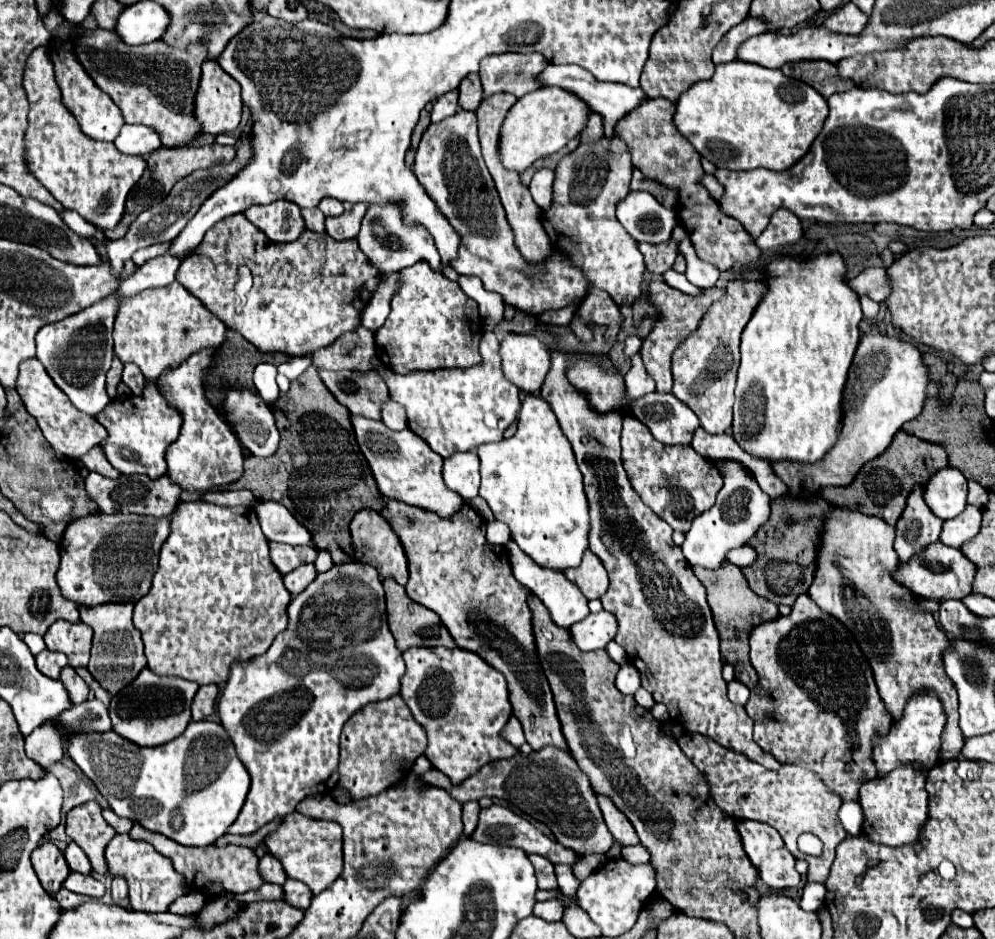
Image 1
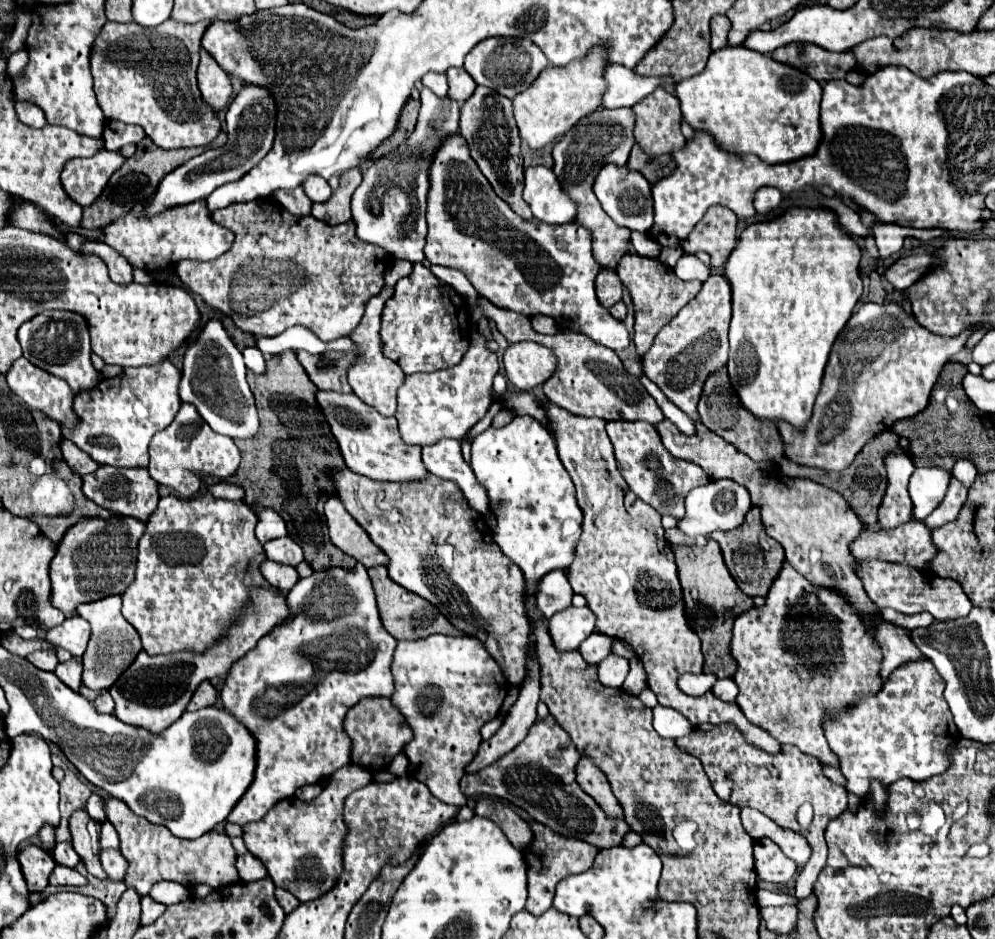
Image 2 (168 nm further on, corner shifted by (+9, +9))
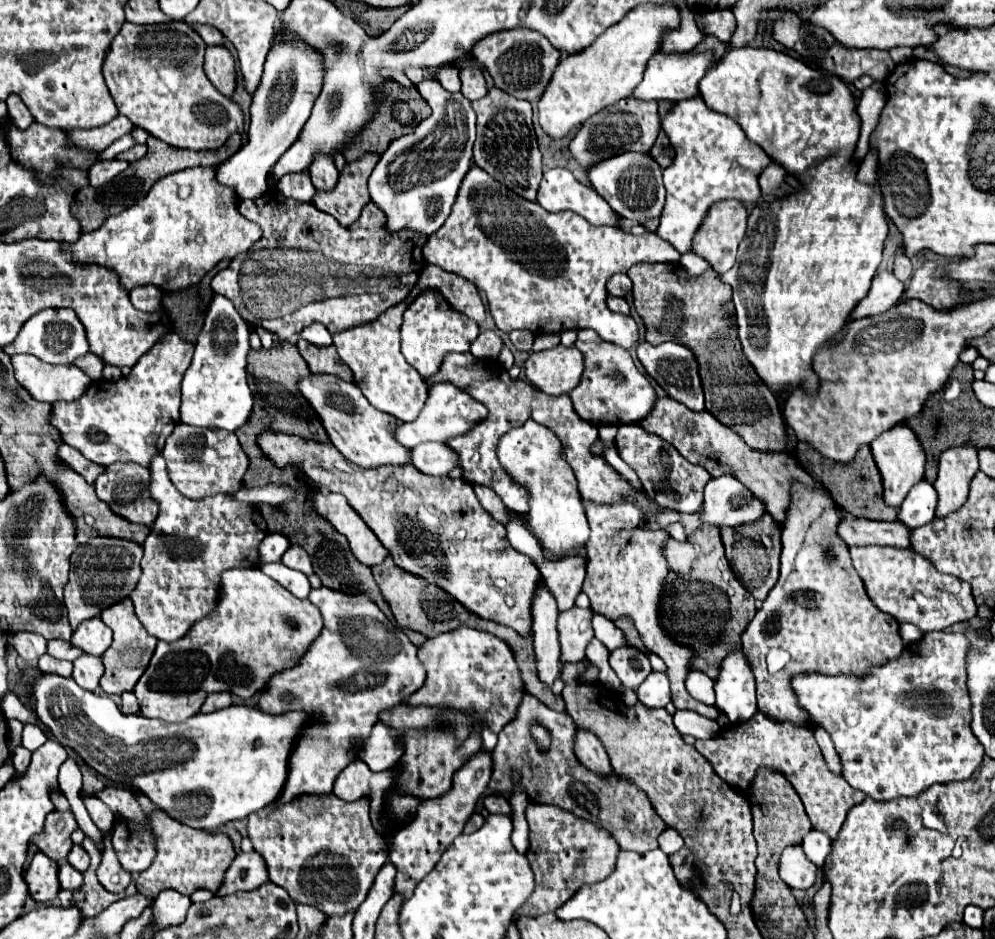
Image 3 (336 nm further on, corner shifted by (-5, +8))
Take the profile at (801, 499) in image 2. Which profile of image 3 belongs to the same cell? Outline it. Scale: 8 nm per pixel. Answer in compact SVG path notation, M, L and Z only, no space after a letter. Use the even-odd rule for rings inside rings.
M670 397L656 399L650 415L646 415L638 425L644 427L644 431L648 431L648 433L658 435L660 439L666 439L672 447L678 449L678 453L682 457L686 457L694 465L704 467L712 477L720 477L726 473L734 475L758 499L764 501L766 511L778 523L782 523L786 519L792 481L796 479L796 481L800 481L804 485L812 485L812 487L818 483L798 465L798 461L792 455L788 455L784 451L782 453L778 451L776 455L764 455L764 451L752 451L752 447L748 447L744 443L744 439L740 439L740 435L736 435L736 431L722 425L708 411L694 413Z

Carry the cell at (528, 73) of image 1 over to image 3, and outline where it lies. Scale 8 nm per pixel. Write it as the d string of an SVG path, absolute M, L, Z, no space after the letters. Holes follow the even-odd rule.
M514 27L508 31L496 31L496 35L486 35L476 43L476 47L472 47L472 55L488 69L498 89L514 95L516 99L534 101L544 93L562 53L538 31Z

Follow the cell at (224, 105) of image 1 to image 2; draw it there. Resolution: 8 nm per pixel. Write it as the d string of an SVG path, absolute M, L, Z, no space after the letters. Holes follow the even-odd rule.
M200 50L200 66L198 66L198 88L202 92L204 102L220 112L230 104L232 84L230 76L218 66L214 58L206 50Z

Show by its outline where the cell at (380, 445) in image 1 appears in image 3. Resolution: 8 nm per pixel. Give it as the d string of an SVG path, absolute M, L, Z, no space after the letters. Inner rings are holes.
M310 375L300 379L300 395L316 411L320 423L324 425L332 445L352 463L360 467L378 467L378 465L404 465L408 463L408 449L394 439L396 427L402 423L388 413L374 409L368 399L362 395L358 385L346 383L336 375Z

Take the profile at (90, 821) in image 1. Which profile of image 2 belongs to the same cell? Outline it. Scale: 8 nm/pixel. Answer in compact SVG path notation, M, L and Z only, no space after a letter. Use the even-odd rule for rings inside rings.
M76 810L70 816L70 834L72 846L86 864L86 870L96 878L106 878L106 872L100 866L100 822L94 822L86 810Z

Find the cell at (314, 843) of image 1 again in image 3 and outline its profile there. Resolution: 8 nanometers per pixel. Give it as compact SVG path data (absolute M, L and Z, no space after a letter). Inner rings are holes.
M334 793L300 795L284 805L268 805L252 813L248 817L248 837L254 849L264 857L270 881L286 889L294 903L312 905L328 917L346 915L362 905L380 867L388 861L386 841L374 831L368 809L368 799L346 803Z

